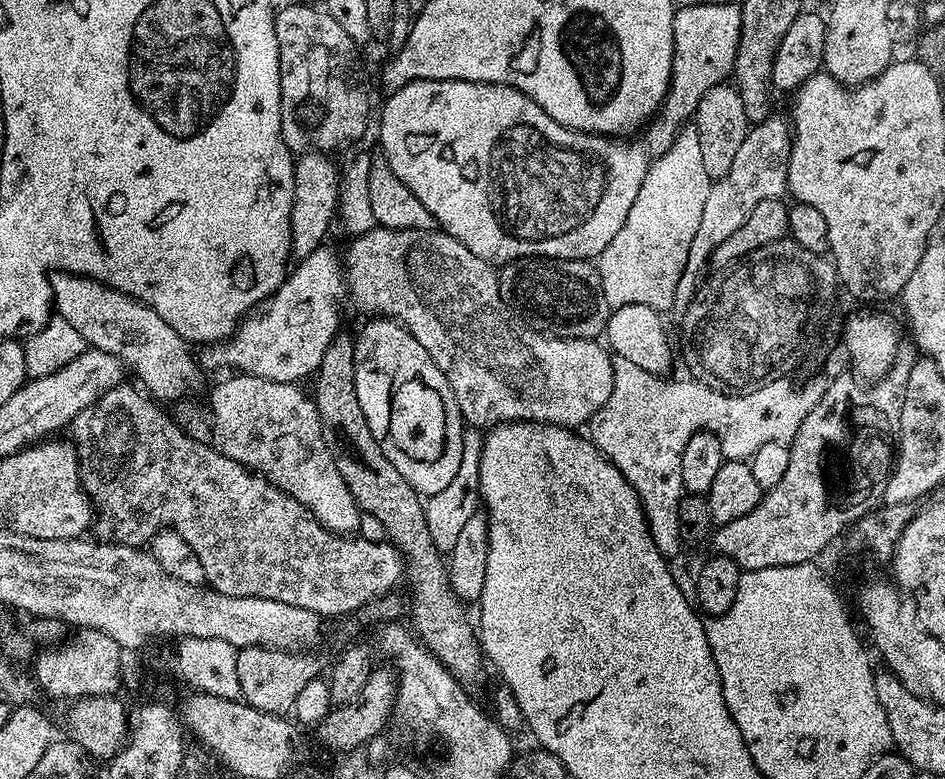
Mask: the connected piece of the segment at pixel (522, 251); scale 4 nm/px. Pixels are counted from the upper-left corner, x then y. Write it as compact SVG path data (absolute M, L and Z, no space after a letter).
M688 4L677 7L676 17L674 18L674 58L672 59L672 86L668 89L664 103L660 105L658 114L651 117L648 129L644 132L644 144L623 144L623 139L609 139L607 136L593 134L590 132L575 132L550 118L538 102L526 98L517 88L511 88L505 84L483 84L473 80L415 80L406 86L402 86L398 91L391 93L387 97L388 101L384 104L384 113L378 117L380 134L378 144L381 144L382 155L388 160L390 170L402 178L404 185L430 210L433 221L448 235L453 236L470 254L478 254L478 258L489 262L496 262L501 256L501 261L519 260L522 256L547 256L557 260L588 260L589 257L599 257L608 245L609 229L604 229L604 220L600 215L604 212L604 191L608 188L608 180L604 177L604 172L616 172L616 217L617 225L626 222L626 214L630 214L630 206L634 204L634 198L638 196L638 190L642 186L644 176L648 173L650 157L655 158L662 155L668 149L672 138L680 133L686 121L695 113L698 102L702 94L712 88L714 84L723 84L732 76L734 58L738 50L740 41L740 27L742 26L742 12L739 7L732 4Z

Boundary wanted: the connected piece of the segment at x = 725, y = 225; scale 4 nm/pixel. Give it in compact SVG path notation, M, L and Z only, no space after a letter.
M773 114L753 123L744 135L742 146L738 146L738 154L734 154L730 170L726 170L724 177L713 183L710 194L706 194L706 206L702 206L702 222L690 246L688 265L676 287L677 305L687 306L692 301L698 289L696 275L711 254L712 247L734 235L739 228L741 231L747 223L749 213L754 206L758 206L758 202L780 200L788 192L788 159L792 149L793 129L789 121L785 120L779 114Z

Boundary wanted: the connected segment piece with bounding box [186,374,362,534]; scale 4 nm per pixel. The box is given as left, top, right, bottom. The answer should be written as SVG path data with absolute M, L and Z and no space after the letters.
M243 374L229 376L232 377L222 381L212 392L212 424L202 413L196 412L186 423L187 431L197 440L209 440L212 447L226 458L259 472L275 488L280 488L290 494L290 498L302 502L302 506L309 508L329 532L355 533L362 513L350 494L347 482L342 474L338 474L338 466L334 466L334 458L326 446L326 438L322 438L315 399L309 393L307 396L296 384L283 384L280 381Z

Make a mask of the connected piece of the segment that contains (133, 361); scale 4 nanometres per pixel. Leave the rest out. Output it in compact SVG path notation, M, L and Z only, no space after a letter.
M57 271L51 281L52 299L59 319L70 322L73 332L82 334L85 345L114 354L131 371L133 368L135 379L149 396L160 402L172 400L187 390L188 380L199 378L200 368L188 349L191 348L189 341L181 338L171 324L141 300L90 276Z

